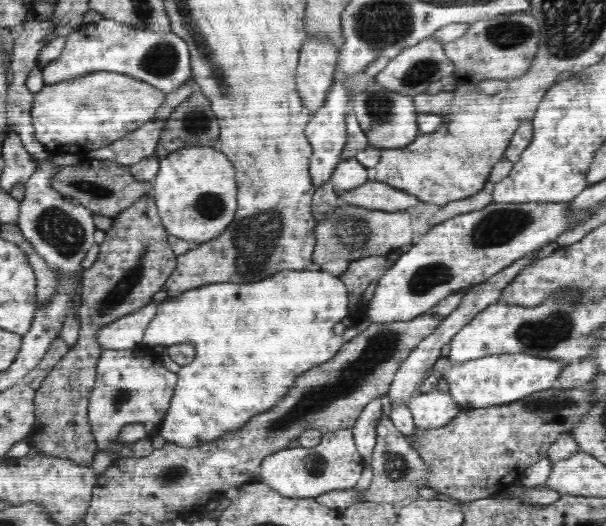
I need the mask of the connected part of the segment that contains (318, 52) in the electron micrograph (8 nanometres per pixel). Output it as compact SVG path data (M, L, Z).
M307 40L300 47L299 53L295 76L298 95L302 105L314 114L324 106L328 92L334 85L336 49L333 45Z

